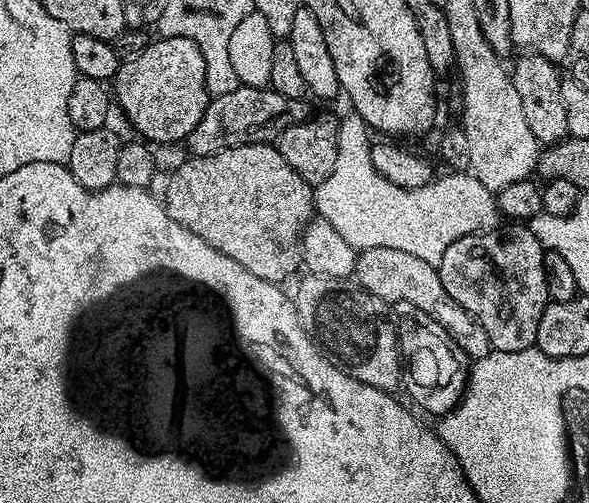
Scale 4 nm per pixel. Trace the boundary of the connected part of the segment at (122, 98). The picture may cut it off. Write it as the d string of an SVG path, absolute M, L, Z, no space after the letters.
M160 37L157 40L157 43L142 48L133 59L125 58L114 80L114 99L119 110L120 107L124 110L125 117L140 134L137 136L152 145L187 140L188 134L195 129L198 121L202 121L210 98L206 85L206 61L198 45L194 45L194 41L186 37Z

